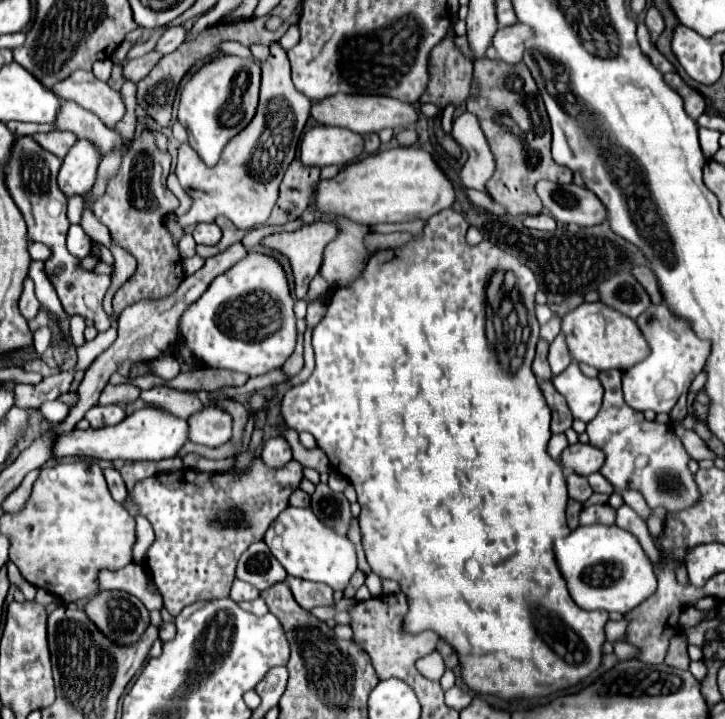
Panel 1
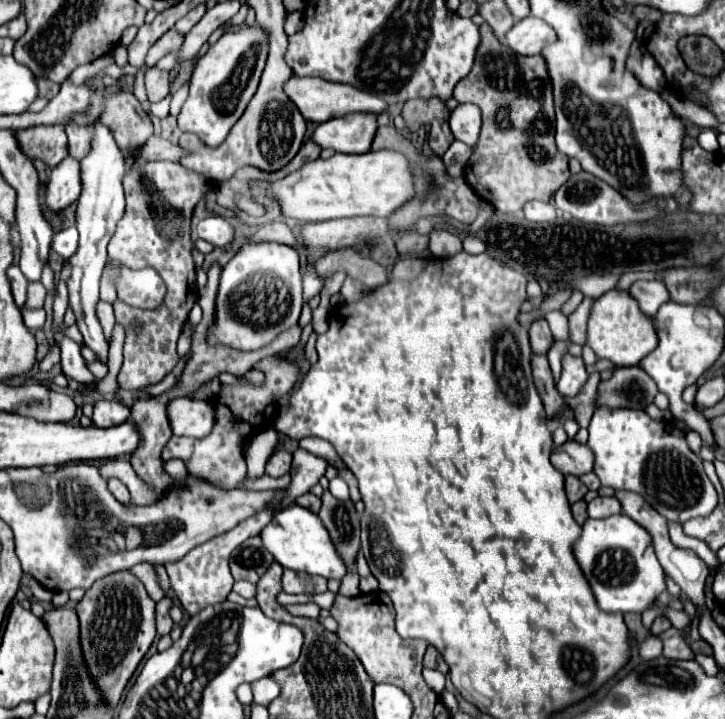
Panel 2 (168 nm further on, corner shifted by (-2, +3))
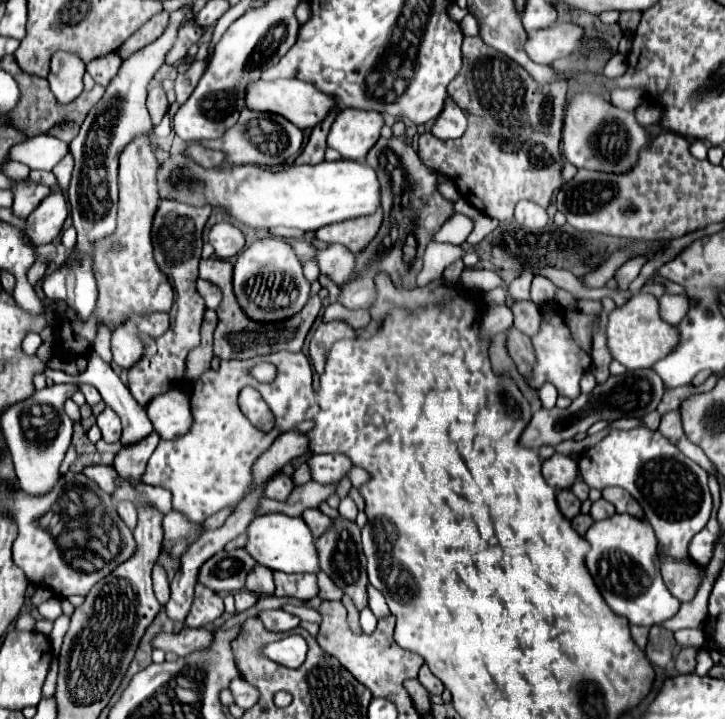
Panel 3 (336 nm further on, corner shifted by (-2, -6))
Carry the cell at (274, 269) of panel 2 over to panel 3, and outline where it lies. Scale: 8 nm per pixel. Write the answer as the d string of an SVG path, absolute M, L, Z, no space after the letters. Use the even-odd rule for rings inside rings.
M263 238L245 248L235 262L233 292L241 310L255 322L283 322L295 316L309 298L309 282L303 276L301 262L283 238Z

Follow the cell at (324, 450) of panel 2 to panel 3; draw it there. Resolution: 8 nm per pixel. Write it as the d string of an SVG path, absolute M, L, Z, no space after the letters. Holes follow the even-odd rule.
M353 466L351 470L349 470L349 480L351 480L351 484L353 484L353 488L359 488L363 482L367 482L369 480L369 474L365 472L365 470L361 470L361 468L357 468L357 466Z

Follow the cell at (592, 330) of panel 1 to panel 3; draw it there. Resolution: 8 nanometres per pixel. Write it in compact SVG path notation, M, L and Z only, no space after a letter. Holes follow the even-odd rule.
M635 294L627 304L617 306L607 320L605 326L607 336L607 348L613 356L613 360L621 362L627 370L639 370L639 368L651 368L657 360L665 358L673 346L679 342L679 332L675 326L669 326L659 318L657 312L657 298L649 294Z

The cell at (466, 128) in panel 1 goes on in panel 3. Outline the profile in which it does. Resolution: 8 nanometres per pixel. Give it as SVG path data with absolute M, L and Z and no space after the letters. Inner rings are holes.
M447 98L447 104L439 114L431 132L437 138L447 140L447 138L461 138L465 130L467 130L467 114L451 98Z

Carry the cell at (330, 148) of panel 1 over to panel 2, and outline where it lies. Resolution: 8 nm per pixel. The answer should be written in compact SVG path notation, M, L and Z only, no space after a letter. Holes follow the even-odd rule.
M351 113L319 123L311 139L321 147L331 147L339 153L367 153L371 149L375 131L375 113Z

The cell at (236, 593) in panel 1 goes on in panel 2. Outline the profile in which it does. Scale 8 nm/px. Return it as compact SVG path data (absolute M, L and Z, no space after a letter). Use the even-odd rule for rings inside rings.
M237 581L235 585L233 585L233 591L237 591L241 597L245 597L245 599L253 599L255 597L255 585L253 583L249 583L249 581Z

